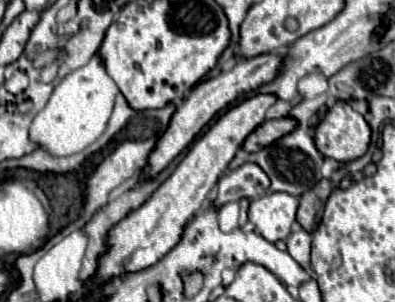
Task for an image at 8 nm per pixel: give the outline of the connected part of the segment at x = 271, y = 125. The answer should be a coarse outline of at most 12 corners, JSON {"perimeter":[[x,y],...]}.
{"perimeter":[[290,116],[268,120],[242,144],[246,152],[274,144],[296,130]]}

